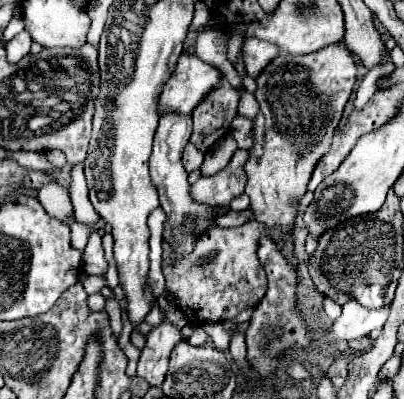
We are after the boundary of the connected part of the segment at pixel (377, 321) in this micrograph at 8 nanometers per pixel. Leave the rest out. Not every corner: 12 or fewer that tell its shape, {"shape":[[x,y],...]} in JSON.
{"shape":[[360,302],[342,306],[326,340],[350,342],[382,328],[388,306],[370,312]]}

